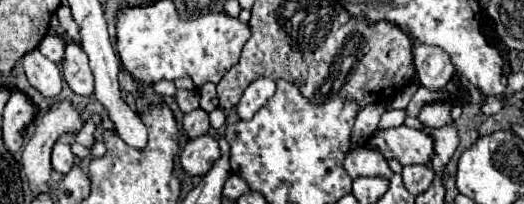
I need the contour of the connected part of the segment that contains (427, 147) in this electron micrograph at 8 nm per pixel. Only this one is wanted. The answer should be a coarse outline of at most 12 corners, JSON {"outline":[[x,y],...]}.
{"outline":[[399,126],[371,136],[369,146],[405,164],[429,164],[433,136]]}

